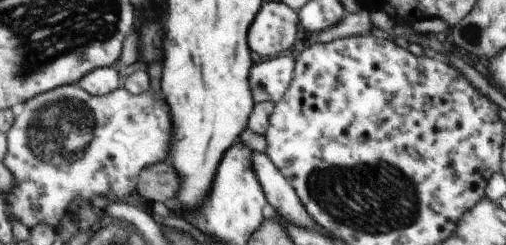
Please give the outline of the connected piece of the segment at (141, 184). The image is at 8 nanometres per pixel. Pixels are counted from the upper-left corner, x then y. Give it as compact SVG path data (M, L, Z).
M167 161L144 168L138 177L136 192L148 203L168 201L177 197L179 175Z

